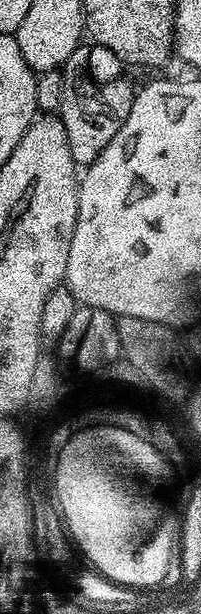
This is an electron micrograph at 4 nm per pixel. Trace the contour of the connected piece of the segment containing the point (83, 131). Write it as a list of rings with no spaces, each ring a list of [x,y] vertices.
[[[79,44],[76,52],[62,67],[64,80],[64,96],[60,117],[64,124],[64,132],[68,132],[68,148],[72,152],[75,167],[85,168],[112,144],[112,136],[120,132],[124,120],[128,120],[128,112],[132,112],[132,104],[136,93],[122,78],[114,78],[111,82],[93,82],[90,79],[90,50],[86,44]]]

